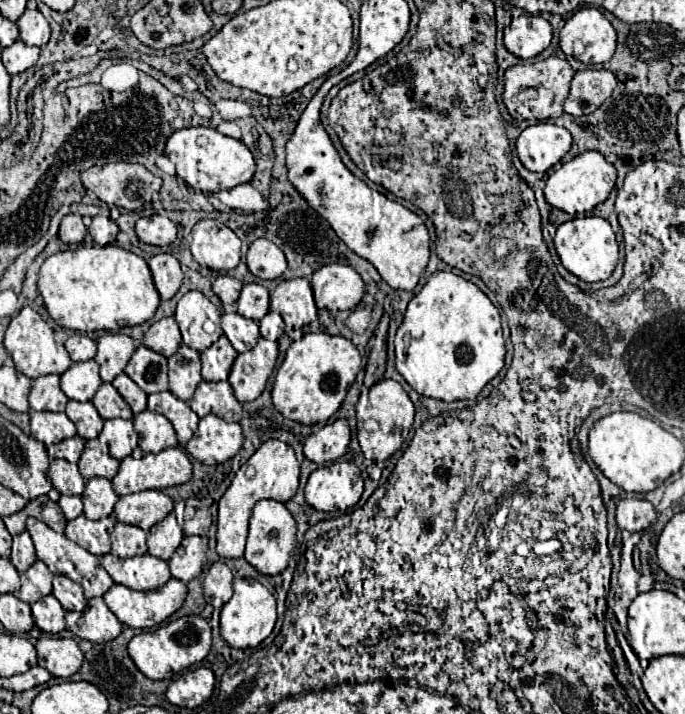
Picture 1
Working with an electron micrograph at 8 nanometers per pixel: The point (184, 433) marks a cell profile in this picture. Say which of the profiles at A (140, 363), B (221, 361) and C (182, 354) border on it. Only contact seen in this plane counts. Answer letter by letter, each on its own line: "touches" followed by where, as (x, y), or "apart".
A: touches (157, 392)
B: apart
C: touches (177, 396)

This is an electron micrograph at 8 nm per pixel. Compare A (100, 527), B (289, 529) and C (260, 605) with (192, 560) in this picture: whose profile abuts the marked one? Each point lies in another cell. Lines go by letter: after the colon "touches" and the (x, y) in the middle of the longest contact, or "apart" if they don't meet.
A: apart
B: apart
C: apart

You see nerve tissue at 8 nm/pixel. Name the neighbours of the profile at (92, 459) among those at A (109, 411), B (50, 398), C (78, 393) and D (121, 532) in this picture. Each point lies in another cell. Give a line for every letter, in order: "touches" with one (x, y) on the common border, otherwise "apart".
A: apart
B: apart
C: apart
D: apart

